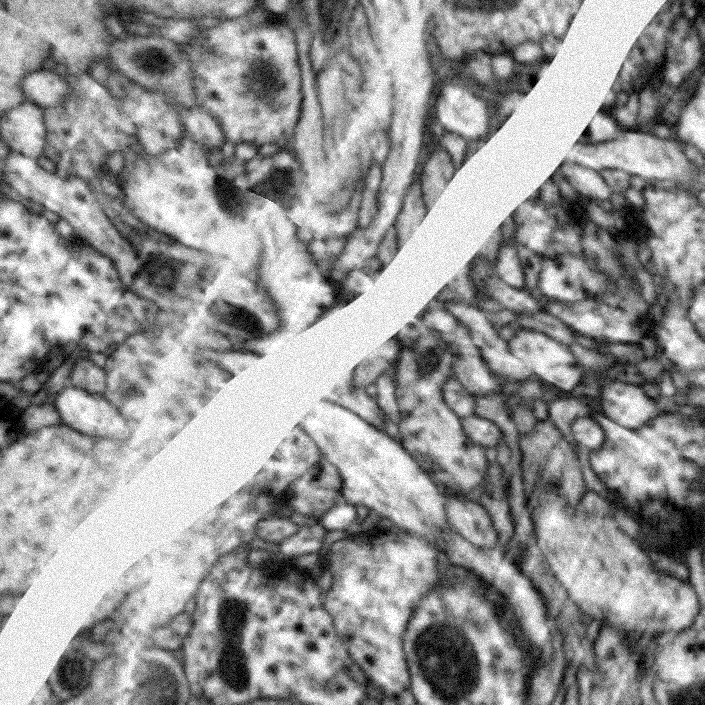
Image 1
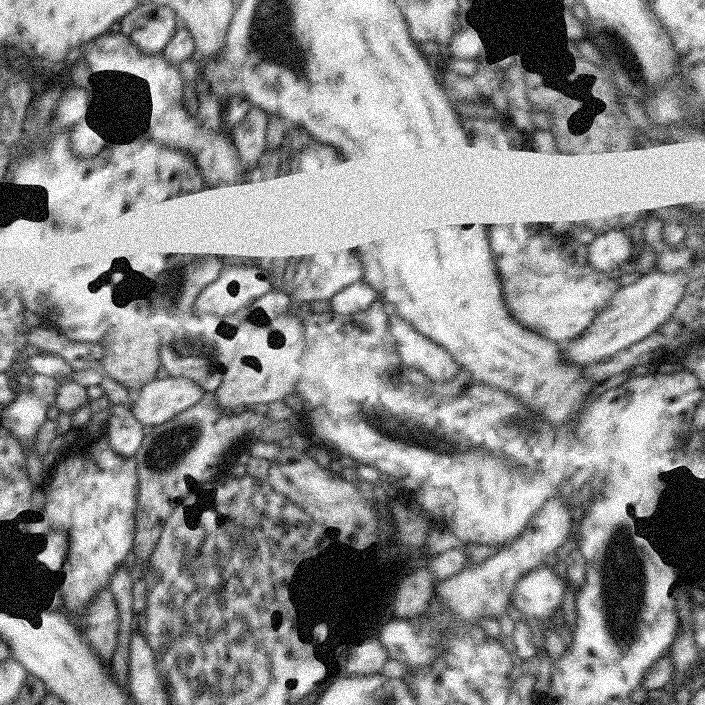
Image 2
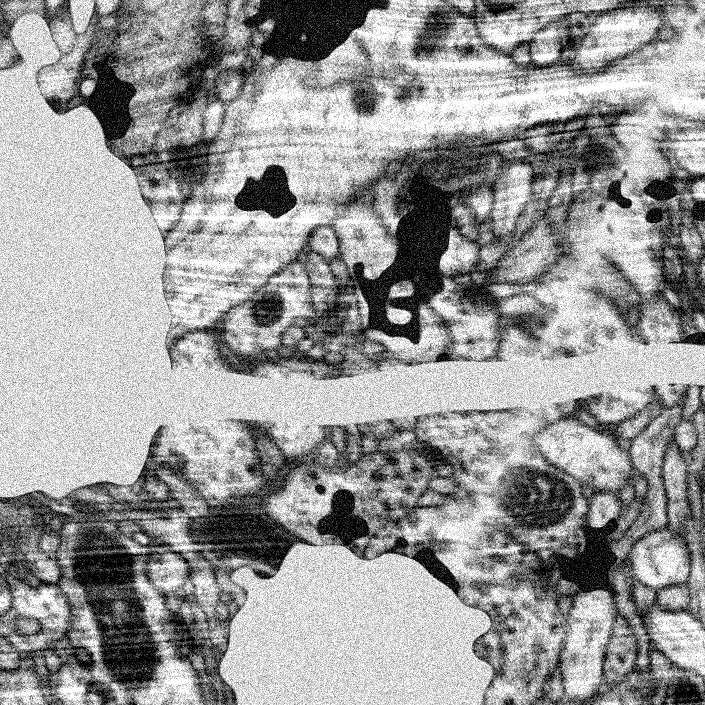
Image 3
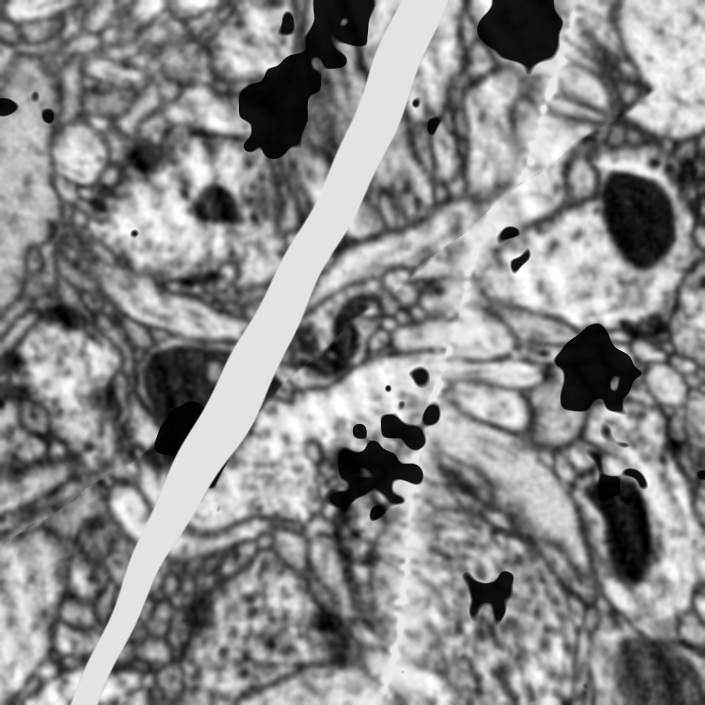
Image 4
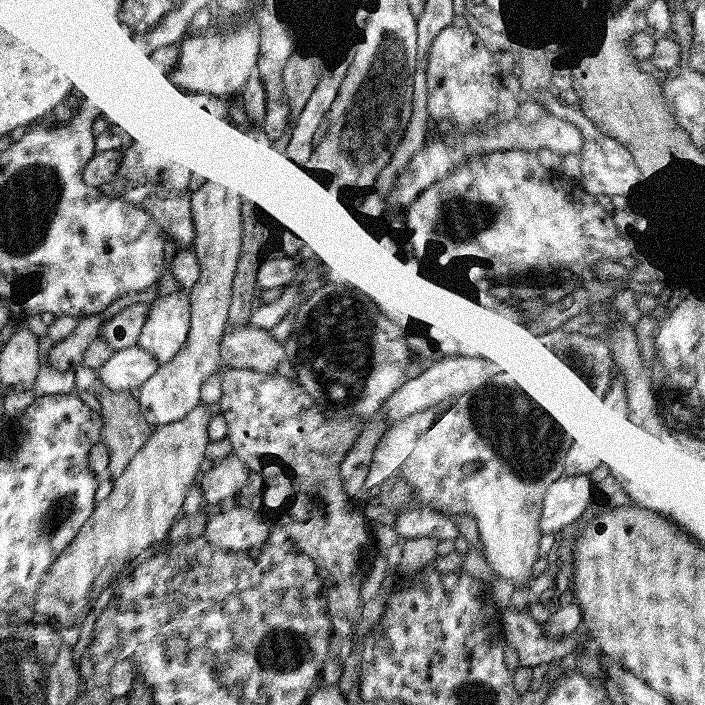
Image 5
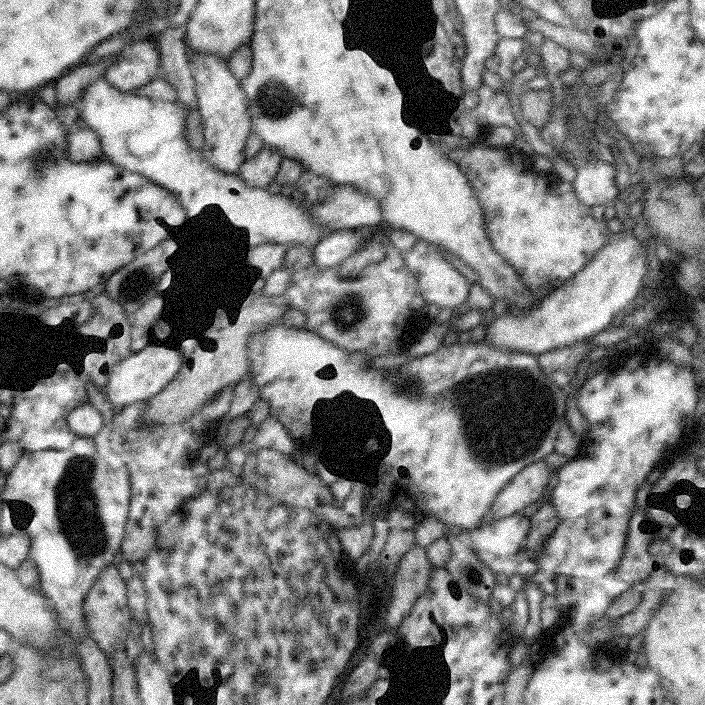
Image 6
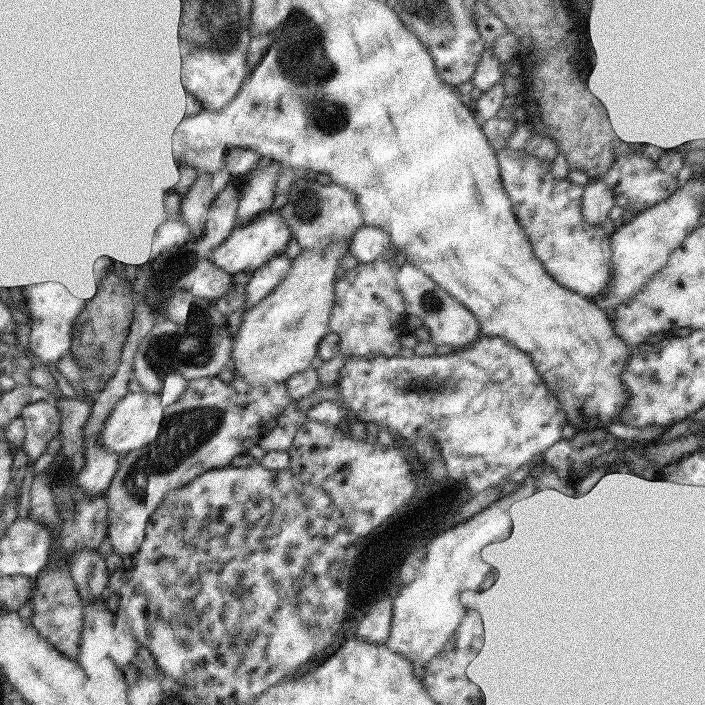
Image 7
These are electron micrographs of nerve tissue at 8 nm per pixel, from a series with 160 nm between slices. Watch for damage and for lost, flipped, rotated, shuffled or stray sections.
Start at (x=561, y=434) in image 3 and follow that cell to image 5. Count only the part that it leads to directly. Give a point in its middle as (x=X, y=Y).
(x=173, y=392)

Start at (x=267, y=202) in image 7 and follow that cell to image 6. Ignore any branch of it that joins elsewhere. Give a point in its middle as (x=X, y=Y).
(x=261, y=171)

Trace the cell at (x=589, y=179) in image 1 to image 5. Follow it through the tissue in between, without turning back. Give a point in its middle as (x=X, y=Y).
(x=101, y=170)

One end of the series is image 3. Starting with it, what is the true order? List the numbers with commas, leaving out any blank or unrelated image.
3, 7, 2, 6, 4, 5, 1

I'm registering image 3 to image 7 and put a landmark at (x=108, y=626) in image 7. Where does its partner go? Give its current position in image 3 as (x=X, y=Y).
(x=574, y=643)

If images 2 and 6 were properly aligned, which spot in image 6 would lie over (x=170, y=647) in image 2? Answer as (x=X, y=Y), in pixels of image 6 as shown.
(x=173, y=638)

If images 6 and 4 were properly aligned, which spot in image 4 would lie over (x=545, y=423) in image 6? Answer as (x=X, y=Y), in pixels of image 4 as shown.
(x=146, y=383)

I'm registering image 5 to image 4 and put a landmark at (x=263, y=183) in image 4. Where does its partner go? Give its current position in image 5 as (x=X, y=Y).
(x=447, y=199)

